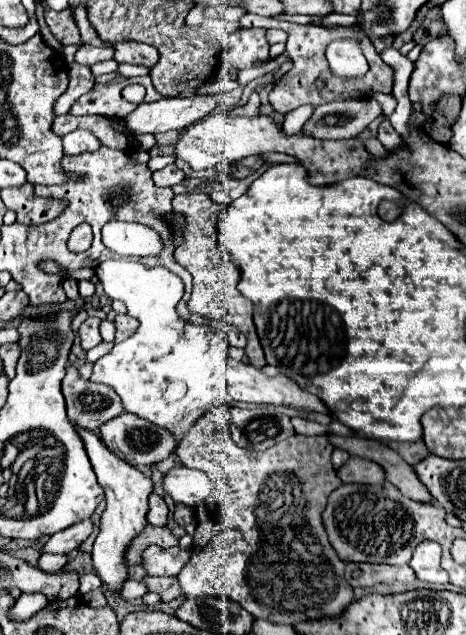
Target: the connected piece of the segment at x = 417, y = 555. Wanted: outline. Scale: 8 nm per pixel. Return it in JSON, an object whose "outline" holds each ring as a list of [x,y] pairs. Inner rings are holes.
{"outline":[[[423,540],[417,544],[409,566],[415,570],[417,578],[423,582],[449,582],[447,572],[441,568],[441,546],[431,540]]]}

